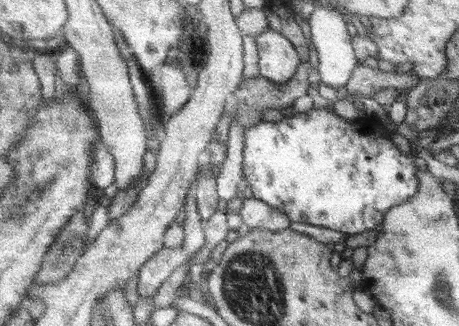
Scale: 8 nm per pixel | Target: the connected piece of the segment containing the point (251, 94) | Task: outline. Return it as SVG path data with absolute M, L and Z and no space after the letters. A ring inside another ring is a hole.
M305 63L300 66L299 74L292 81L281 84L269 80L266 76L257 78L244 77L241 88L235 92L238 99L236 117L239 125L246 132L252 126L263 121L263 110L276 108L279 111L288 106L293 106L295 100L309 94L311 88L311 64Z

